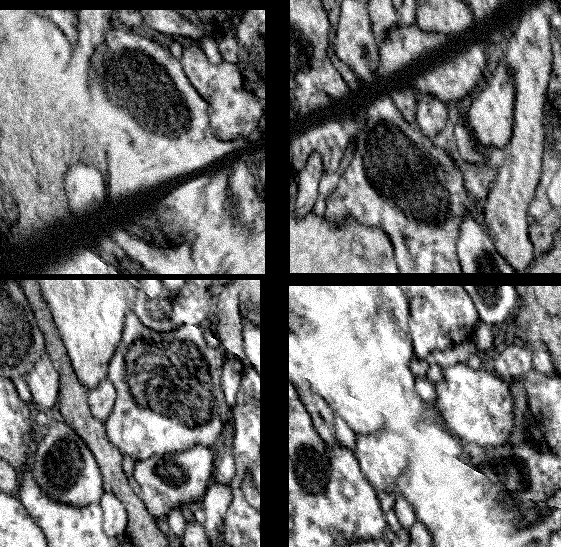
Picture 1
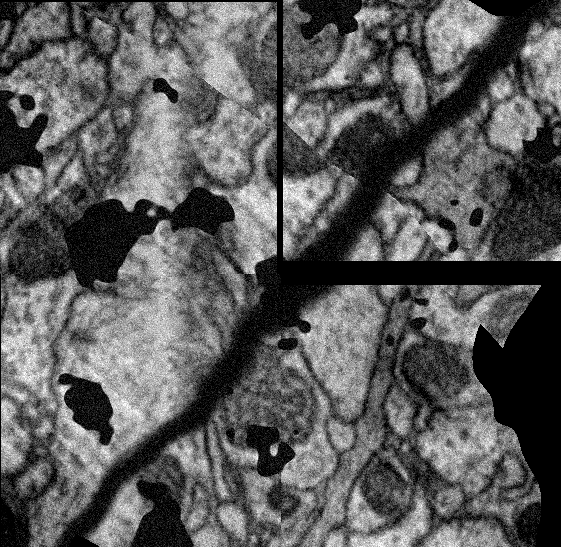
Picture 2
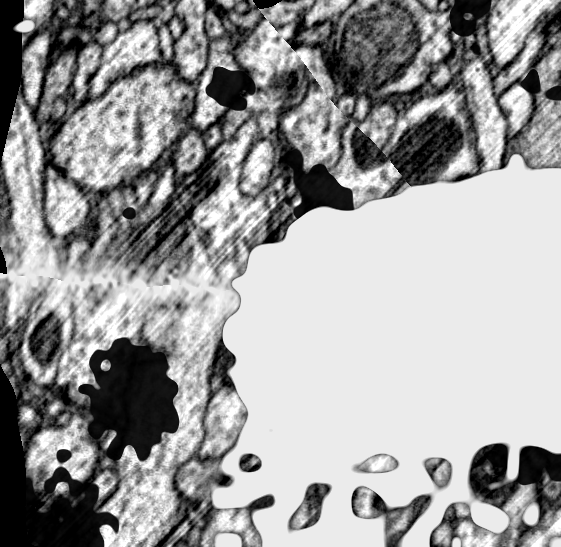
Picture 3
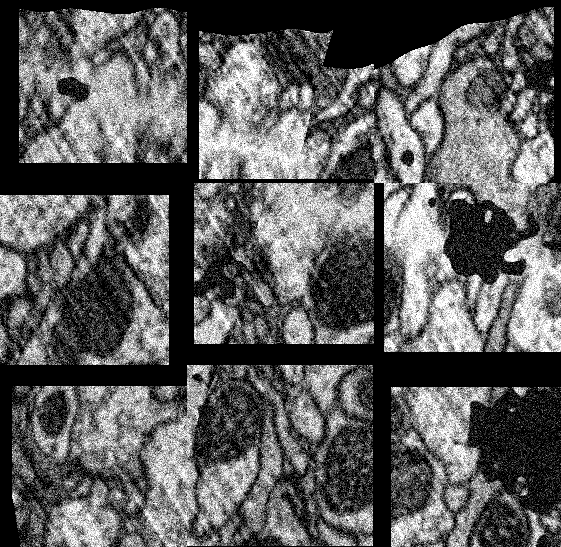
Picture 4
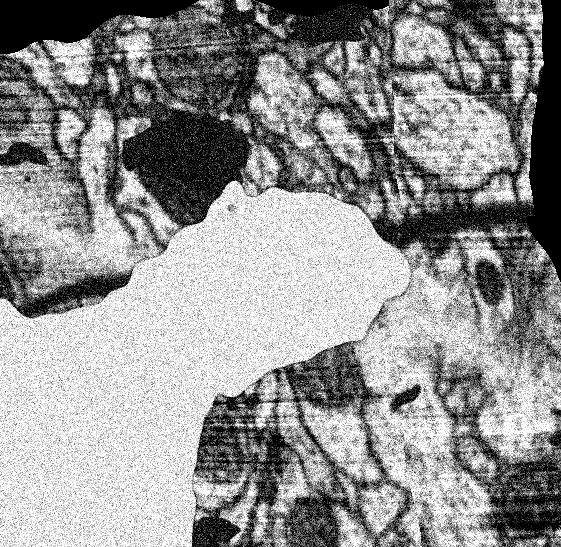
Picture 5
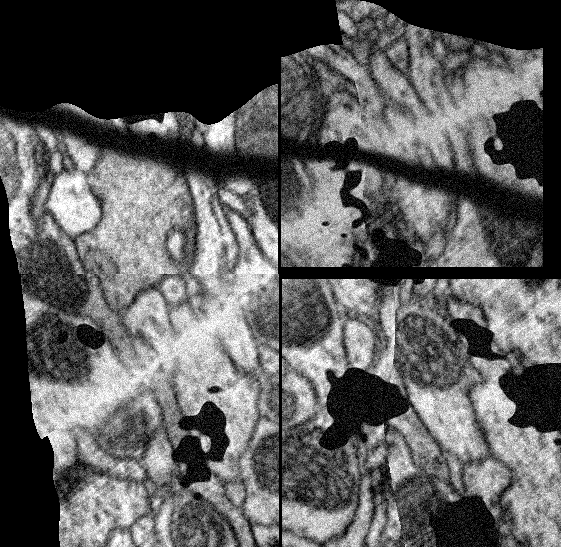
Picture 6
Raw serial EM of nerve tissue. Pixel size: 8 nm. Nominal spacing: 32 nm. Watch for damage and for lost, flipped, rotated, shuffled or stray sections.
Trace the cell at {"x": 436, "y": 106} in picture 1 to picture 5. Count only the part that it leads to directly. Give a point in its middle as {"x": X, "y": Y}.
{"x": 434, "y": 204}

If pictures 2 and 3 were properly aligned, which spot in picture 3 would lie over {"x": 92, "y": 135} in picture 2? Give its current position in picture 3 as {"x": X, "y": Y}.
{"x": 182, "y": 154}

